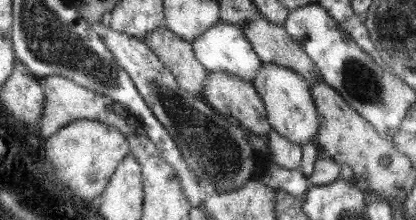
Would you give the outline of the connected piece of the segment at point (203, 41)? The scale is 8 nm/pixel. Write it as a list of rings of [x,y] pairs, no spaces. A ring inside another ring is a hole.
[[[218,21],[213,27],[210,27],[206,33],[203,33],[200,37],[197,37],[197,40],[193,41],[192,50],[197,61],[208,72],[230,73],[245,81],[253,82],[258,69],[263,64],[259,56],[253,51],[253,47],[249,44],[243,31],[236,25],[231,25],[229,22]]]

